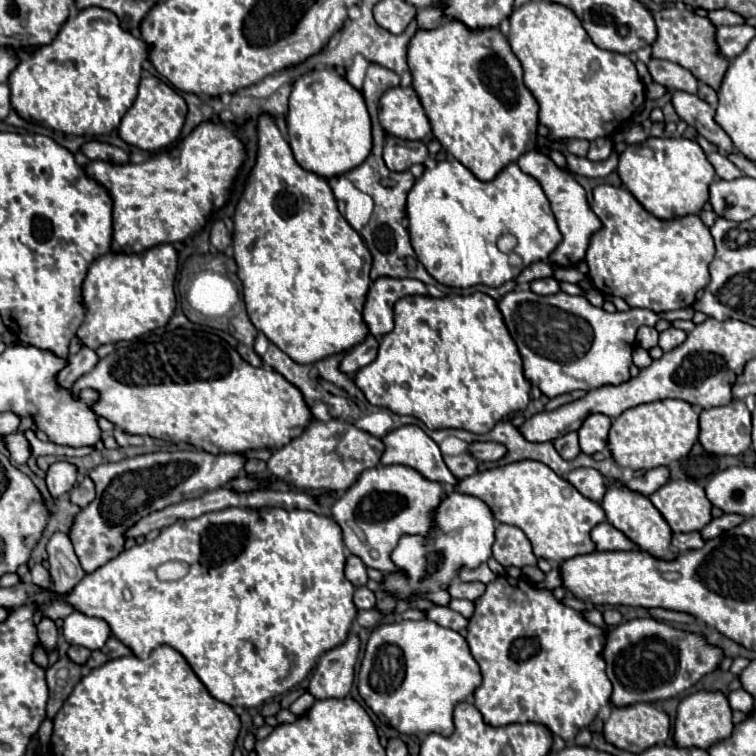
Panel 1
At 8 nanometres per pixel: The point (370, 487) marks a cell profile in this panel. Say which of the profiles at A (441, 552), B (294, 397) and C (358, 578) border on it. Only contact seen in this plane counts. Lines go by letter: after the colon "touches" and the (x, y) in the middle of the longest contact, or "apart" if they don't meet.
A: touches (412, 533)
B: apart
C: touches (358, 557)

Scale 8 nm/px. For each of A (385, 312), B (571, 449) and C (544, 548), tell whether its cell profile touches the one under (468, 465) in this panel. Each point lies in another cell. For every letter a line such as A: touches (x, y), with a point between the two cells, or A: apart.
A: apart
B: apart
C: touches (468, 475)

